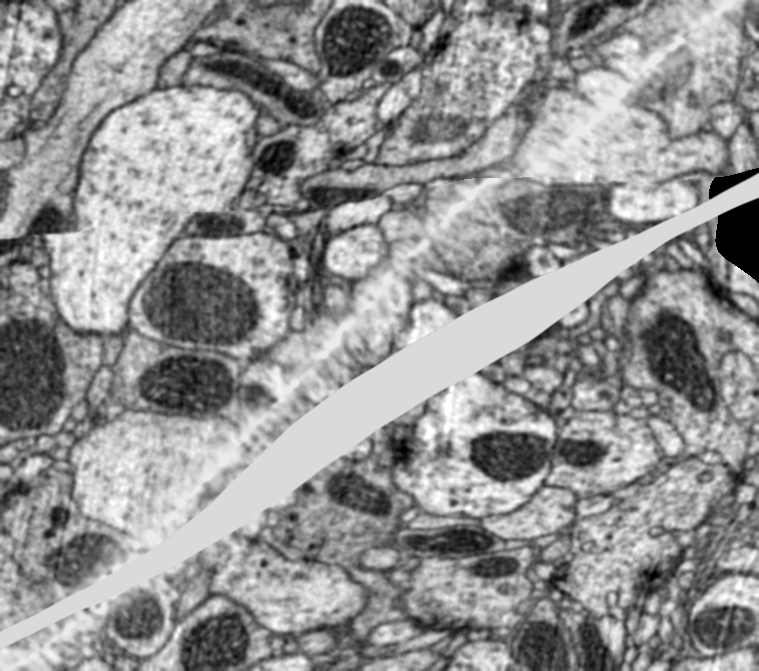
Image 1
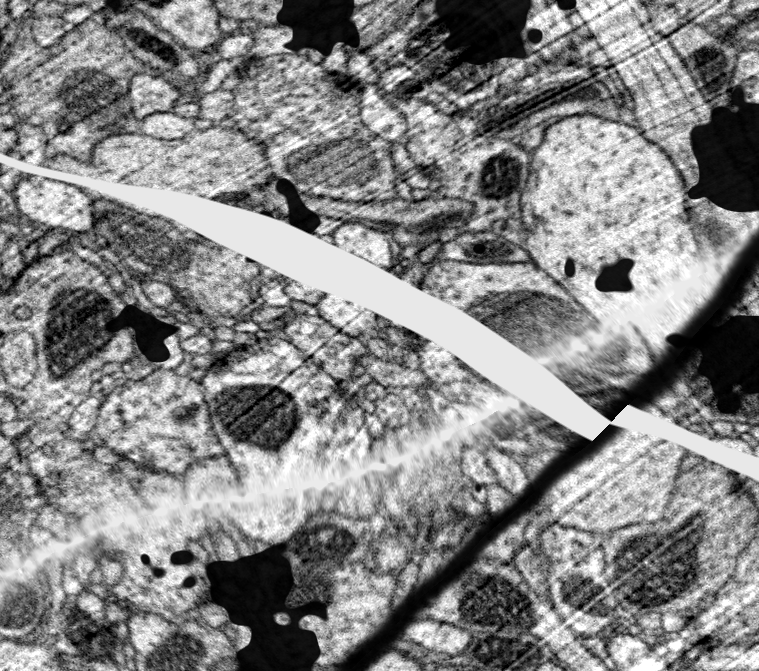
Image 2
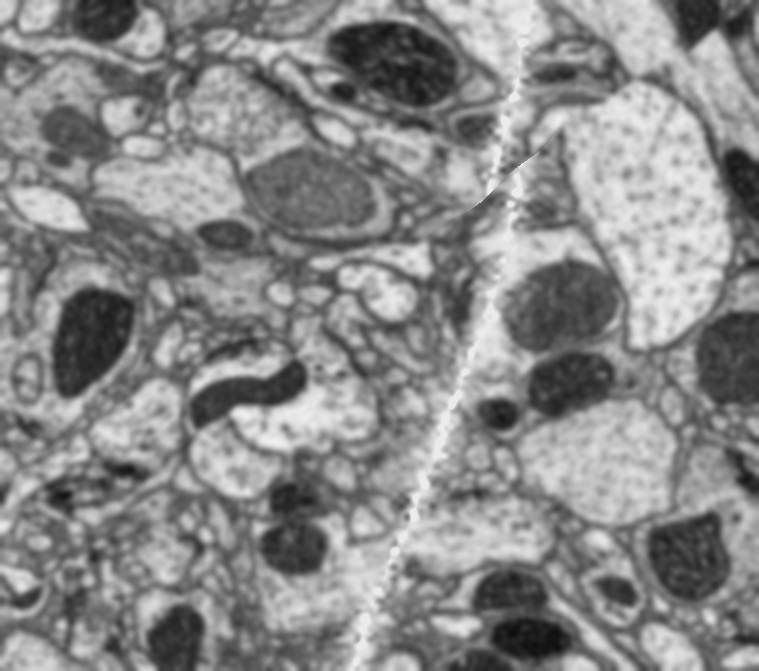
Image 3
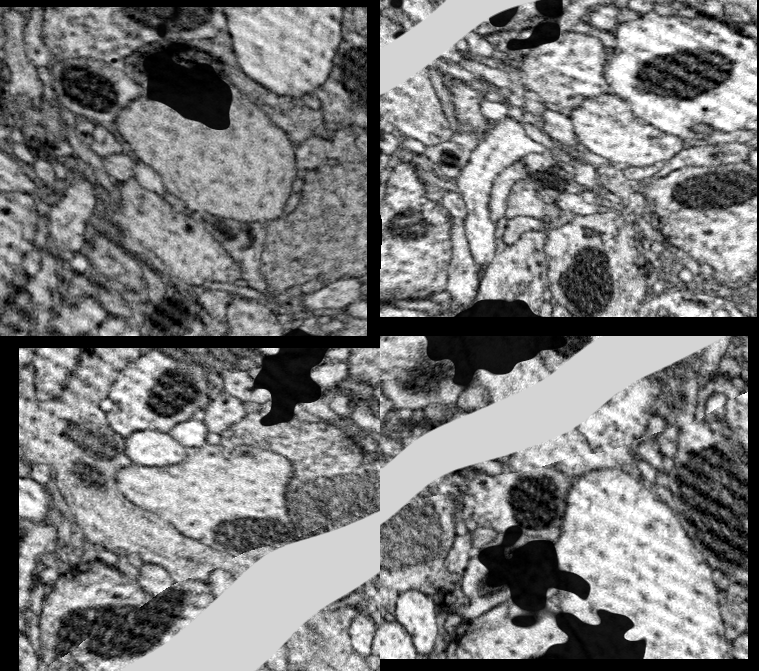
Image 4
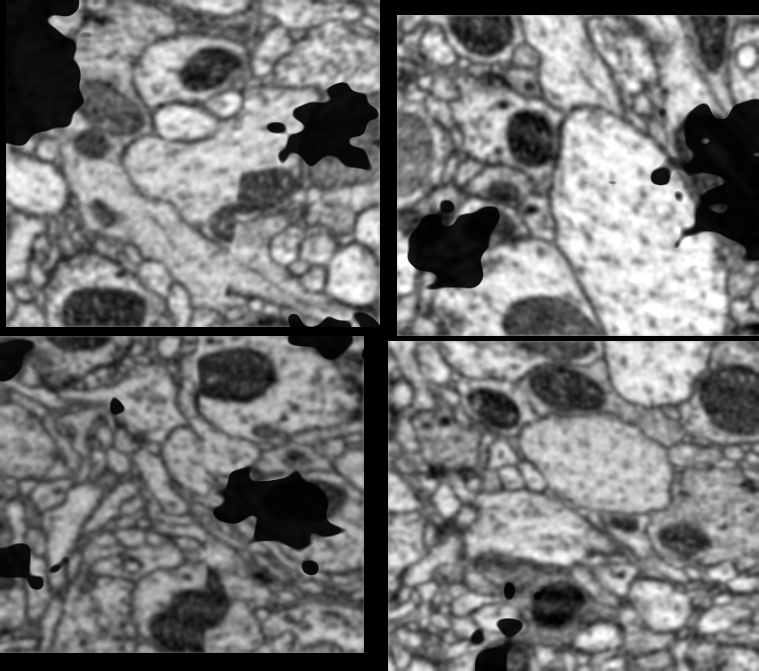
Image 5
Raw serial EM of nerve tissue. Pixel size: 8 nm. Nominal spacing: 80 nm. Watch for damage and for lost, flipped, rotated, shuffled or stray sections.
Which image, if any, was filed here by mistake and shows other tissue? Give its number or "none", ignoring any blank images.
none

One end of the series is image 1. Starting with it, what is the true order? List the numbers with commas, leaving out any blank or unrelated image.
1, 2, 3, 5, 4

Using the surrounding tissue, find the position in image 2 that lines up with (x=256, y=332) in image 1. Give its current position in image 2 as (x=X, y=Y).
(x=460, y=375)

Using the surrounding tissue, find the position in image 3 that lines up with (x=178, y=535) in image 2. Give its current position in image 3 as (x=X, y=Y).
(x=175, y=515)

